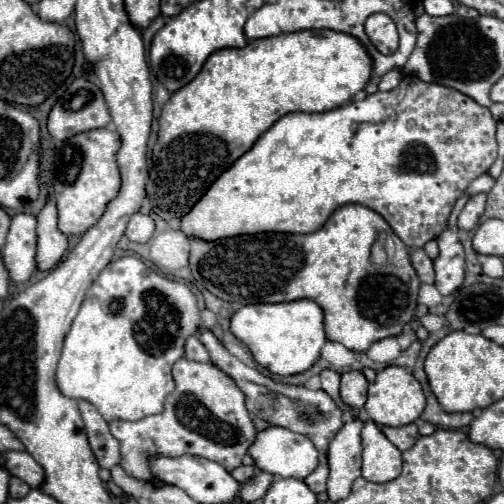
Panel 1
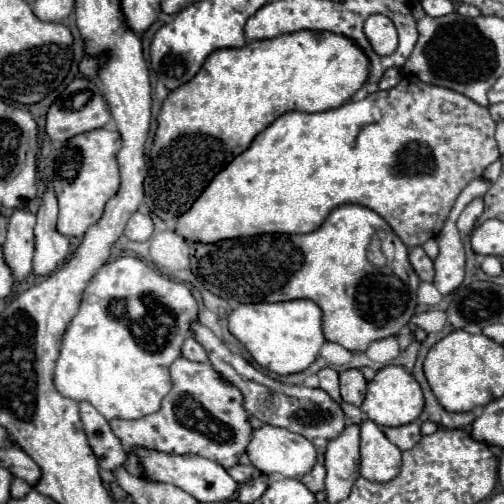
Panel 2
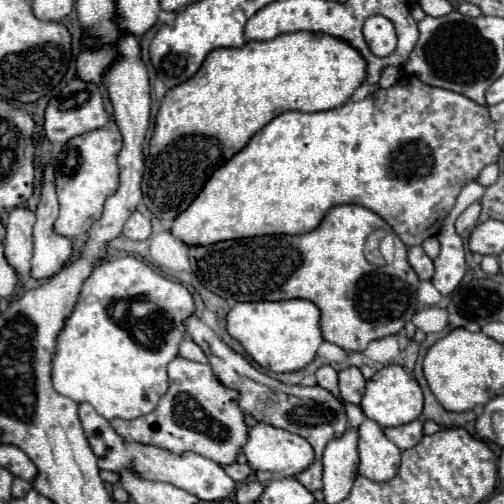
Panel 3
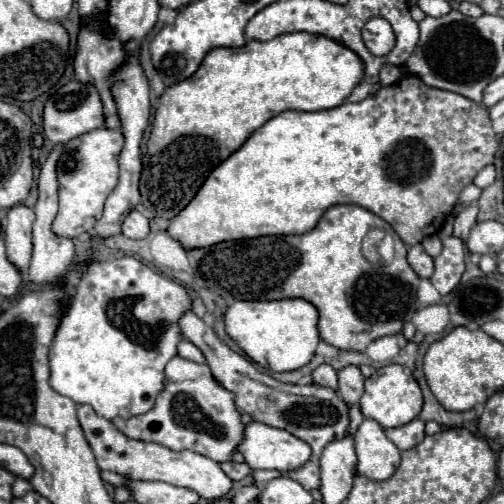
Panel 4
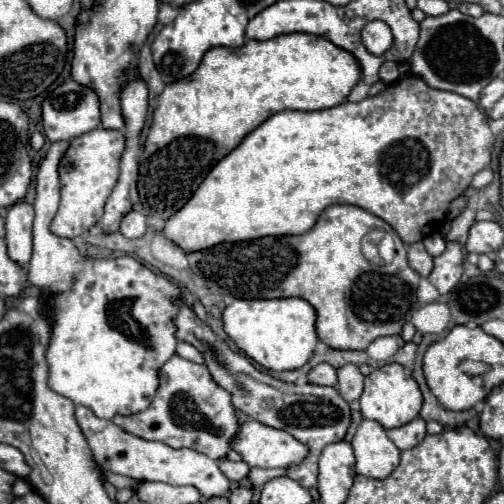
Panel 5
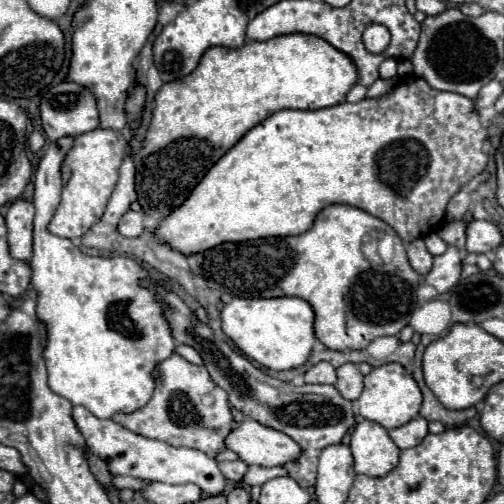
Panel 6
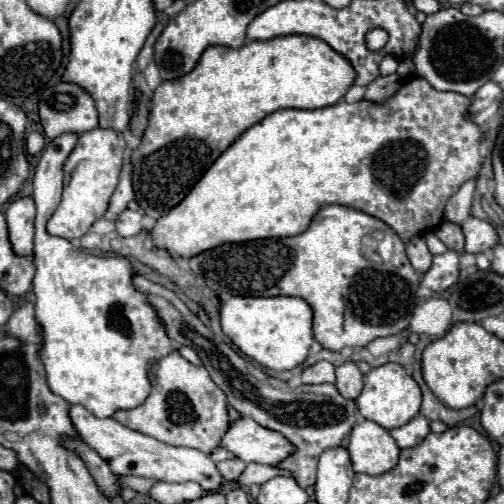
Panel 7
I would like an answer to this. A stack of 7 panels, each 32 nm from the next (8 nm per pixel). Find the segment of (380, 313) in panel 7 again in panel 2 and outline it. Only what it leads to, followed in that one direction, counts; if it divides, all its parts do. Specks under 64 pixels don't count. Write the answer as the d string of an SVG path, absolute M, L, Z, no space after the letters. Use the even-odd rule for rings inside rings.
M344 204L334 208L330 216L324 220L324 224L308 234L262 234L252 238L220 240L214 244L192 242L190 270L204 284L206 290L224 300L234 300L240 304L308 298L316 302L324 314L322 328L326 340L342 344L350 352L364 352L370 346L370 342L386 336L396 336L410 322L416 310L416 290L420 284L414 268L408 262L408 248L402 244L398 236L394 236L396 258L392 264L374 266L368 262L366 250L372 240L372 234L378 230L392 232L386 220L378 216L374 210L360 204Z

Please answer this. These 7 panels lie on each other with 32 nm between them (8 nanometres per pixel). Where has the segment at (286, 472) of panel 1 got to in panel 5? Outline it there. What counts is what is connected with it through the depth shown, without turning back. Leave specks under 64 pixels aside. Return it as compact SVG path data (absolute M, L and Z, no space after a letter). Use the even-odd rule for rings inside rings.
M256 420L240 426L234 450L242 454L250 468L282 468L300 464L308 456L308 448L284 430L270 428Z

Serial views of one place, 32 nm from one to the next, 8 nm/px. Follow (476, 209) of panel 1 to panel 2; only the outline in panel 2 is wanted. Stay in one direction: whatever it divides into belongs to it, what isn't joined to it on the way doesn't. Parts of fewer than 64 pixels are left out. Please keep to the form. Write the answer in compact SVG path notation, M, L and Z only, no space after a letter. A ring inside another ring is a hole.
M480 196L480 198L474 198L474 200L464 208L464 212L460 214L460 218L458 218L458 230L460 230L462 234L470 234L470 232L474 230L476 222L478 222L478 216L482 214L482 210L484 210L484 198L482 198L482 196Z

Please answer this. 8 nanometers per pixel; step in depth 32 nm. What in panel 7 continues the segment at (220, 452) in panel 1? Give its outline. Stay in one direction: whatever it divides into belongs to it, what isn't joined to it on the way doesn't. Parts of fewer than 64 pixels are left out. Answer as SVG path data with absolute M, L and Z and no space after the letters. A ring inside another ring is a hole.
M174 350L154 364L154 382L148 400L134 410L120 410L114 418L136 432L152 436L172 446L198 448L206 454L220 448L224 432L230 428L228 402L224 392L212 382L204 366L194 366Z

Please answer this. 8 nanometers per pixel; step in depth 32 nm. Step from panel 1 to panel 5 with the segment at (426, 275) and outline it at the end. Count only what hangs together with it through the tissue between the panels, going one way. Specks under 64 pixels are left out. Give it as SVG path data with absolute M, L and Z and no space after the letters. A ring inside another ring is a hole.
M416 242L416 244L408 246L408 262L420 276L428 276L434 268L432 266L432 256L424 250L422 242Z

